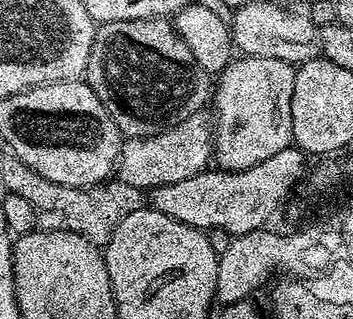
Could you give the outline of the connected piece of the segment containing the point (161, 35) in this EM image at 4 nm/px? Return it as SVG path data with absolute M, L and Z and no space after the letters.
M168 18L123 20L99 25L90 46L86 83L94 90L94 94L98 94L102 106L106 106L120 133L128 138L153 136L162 130L178 126L178 122L186 122L186 118L197 115L203 109L200 107L203 104L205 107L210 100L209 73L198 66L194 54L190 54L190 46L182 42L176 33L175 23Z

